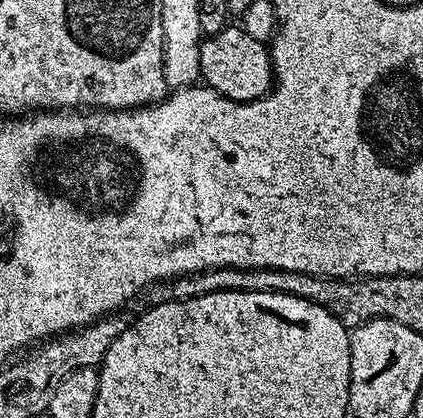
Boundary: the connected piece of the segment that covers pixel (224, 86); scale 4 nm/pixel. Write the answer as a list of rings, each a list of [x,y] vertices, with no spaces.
[[[230,24],[217,34],[208,35],[202,41],[199,52],[201,75],[204,85],[218,90],[236,102],[253,102],[273,88],[273,63],[271,50],[266,43],[247,36],[240,25]]]

